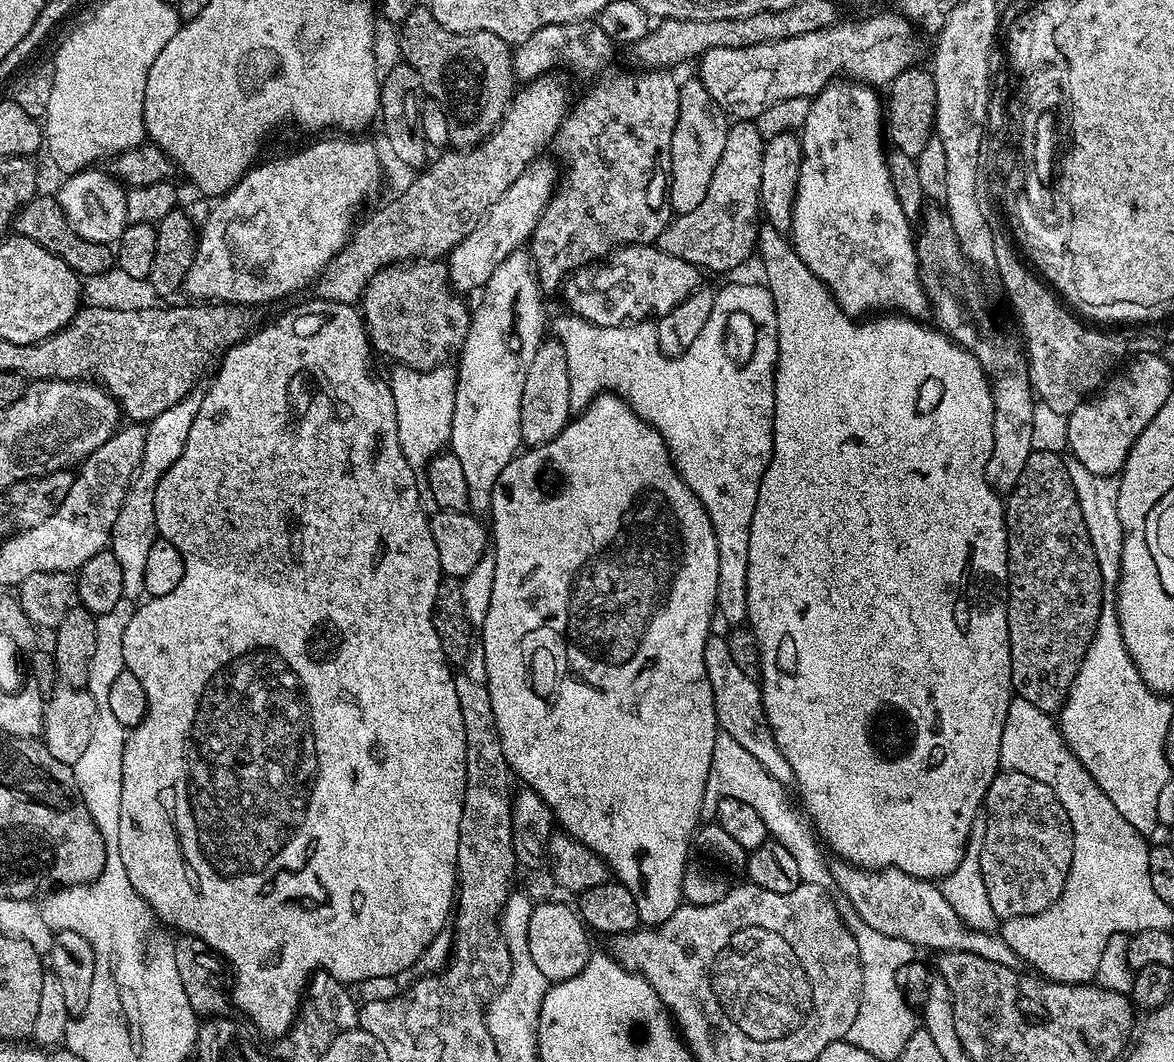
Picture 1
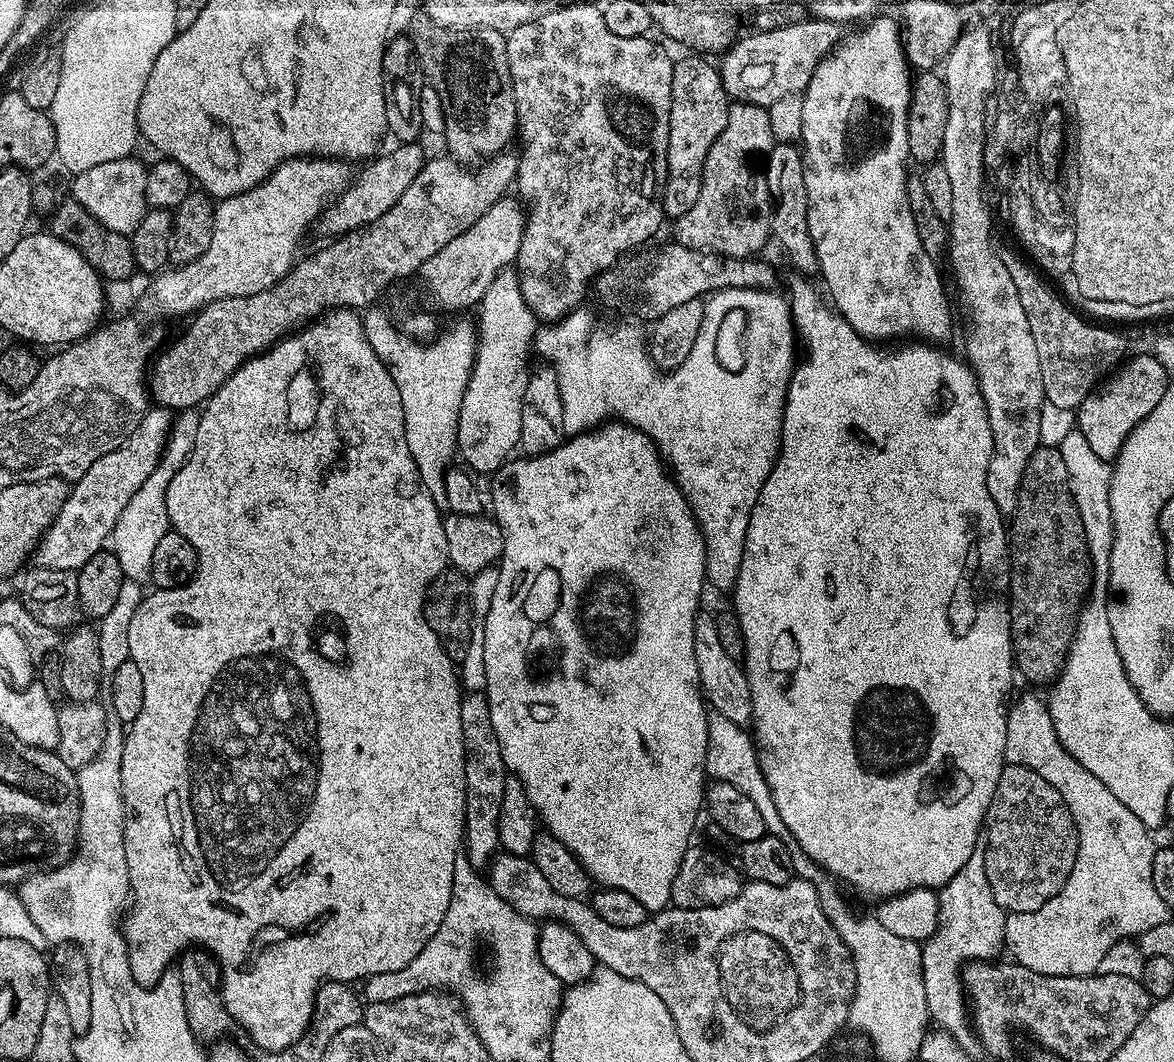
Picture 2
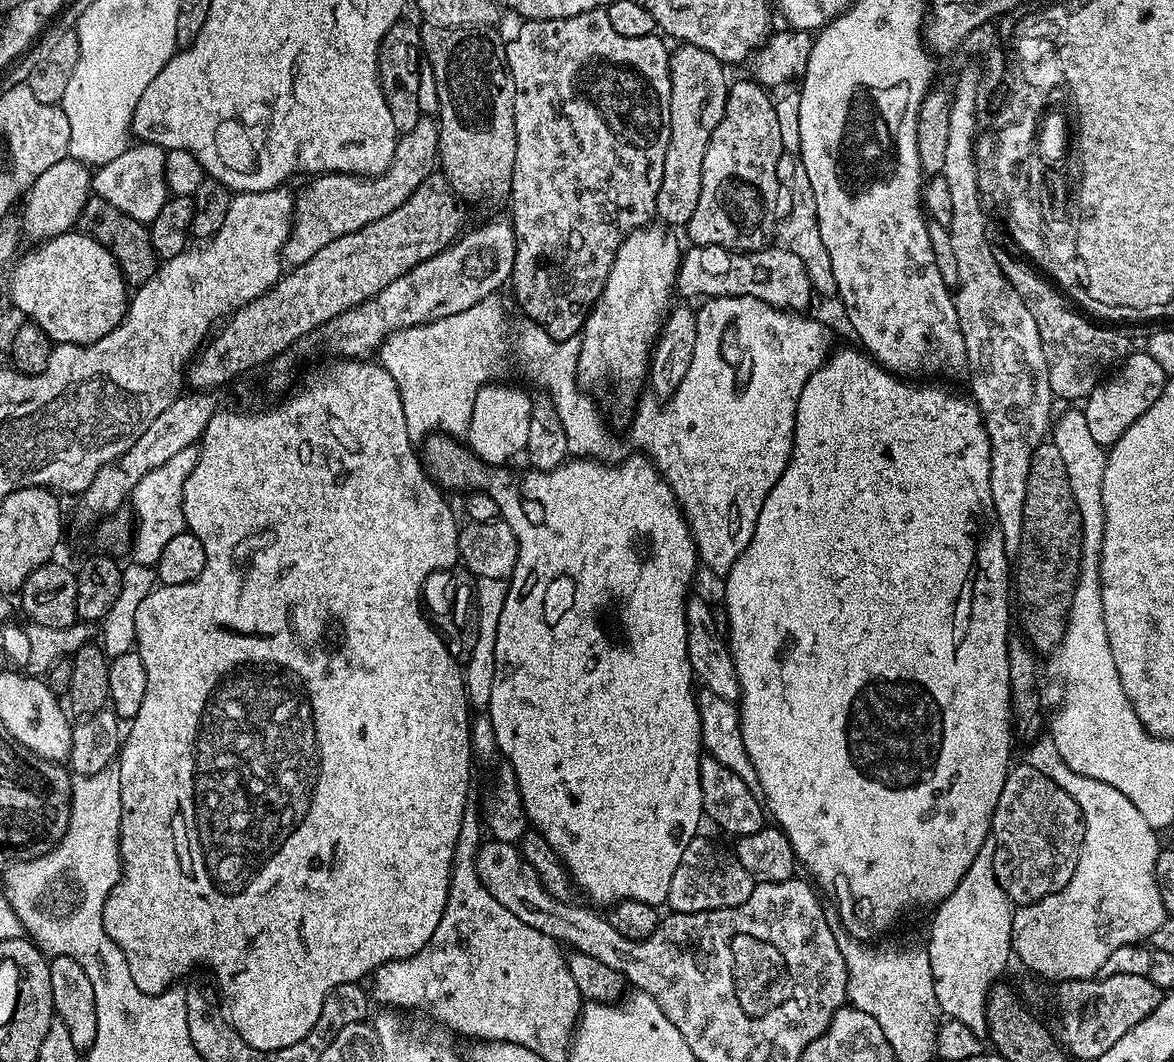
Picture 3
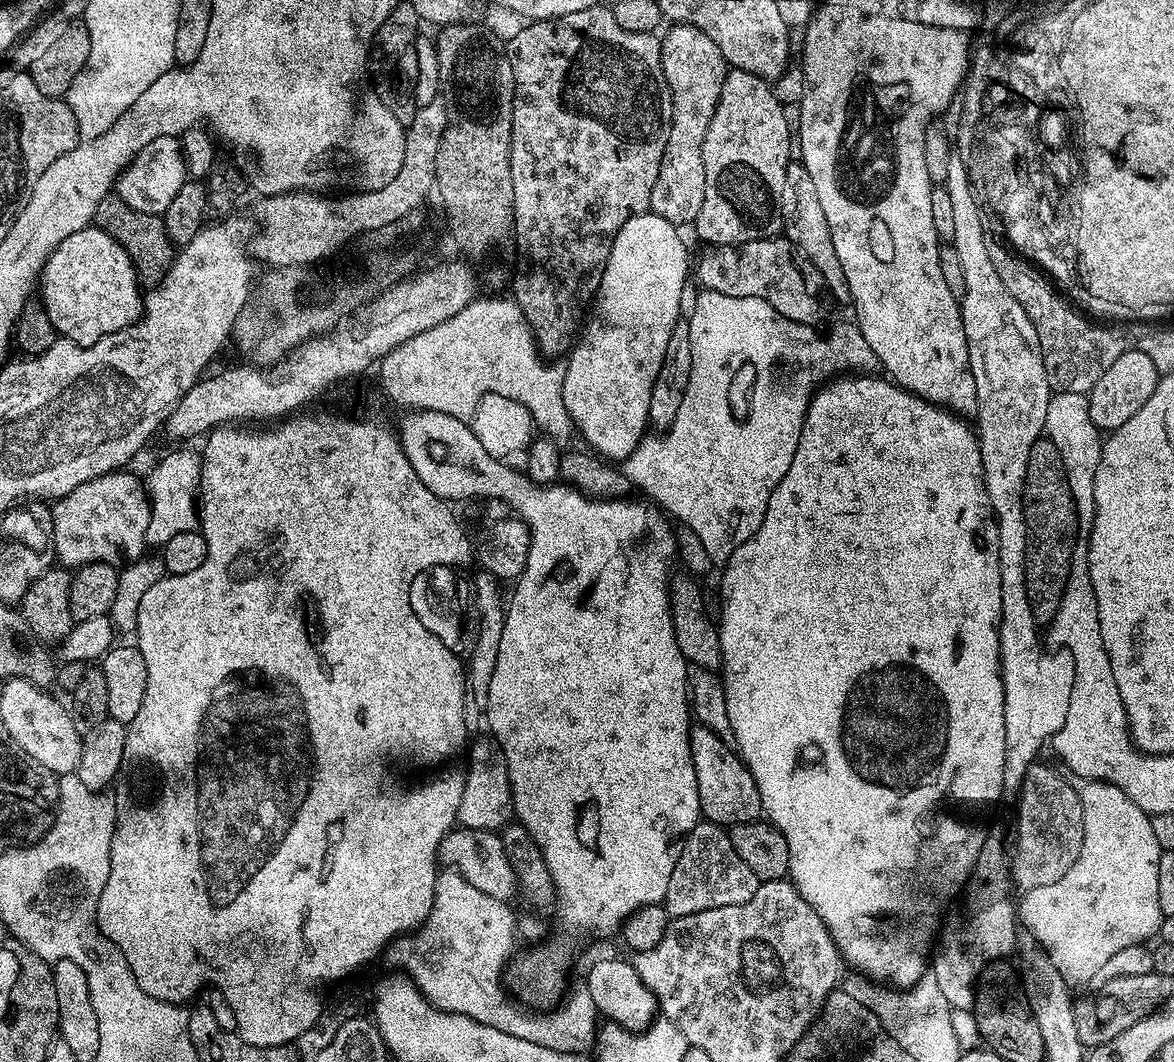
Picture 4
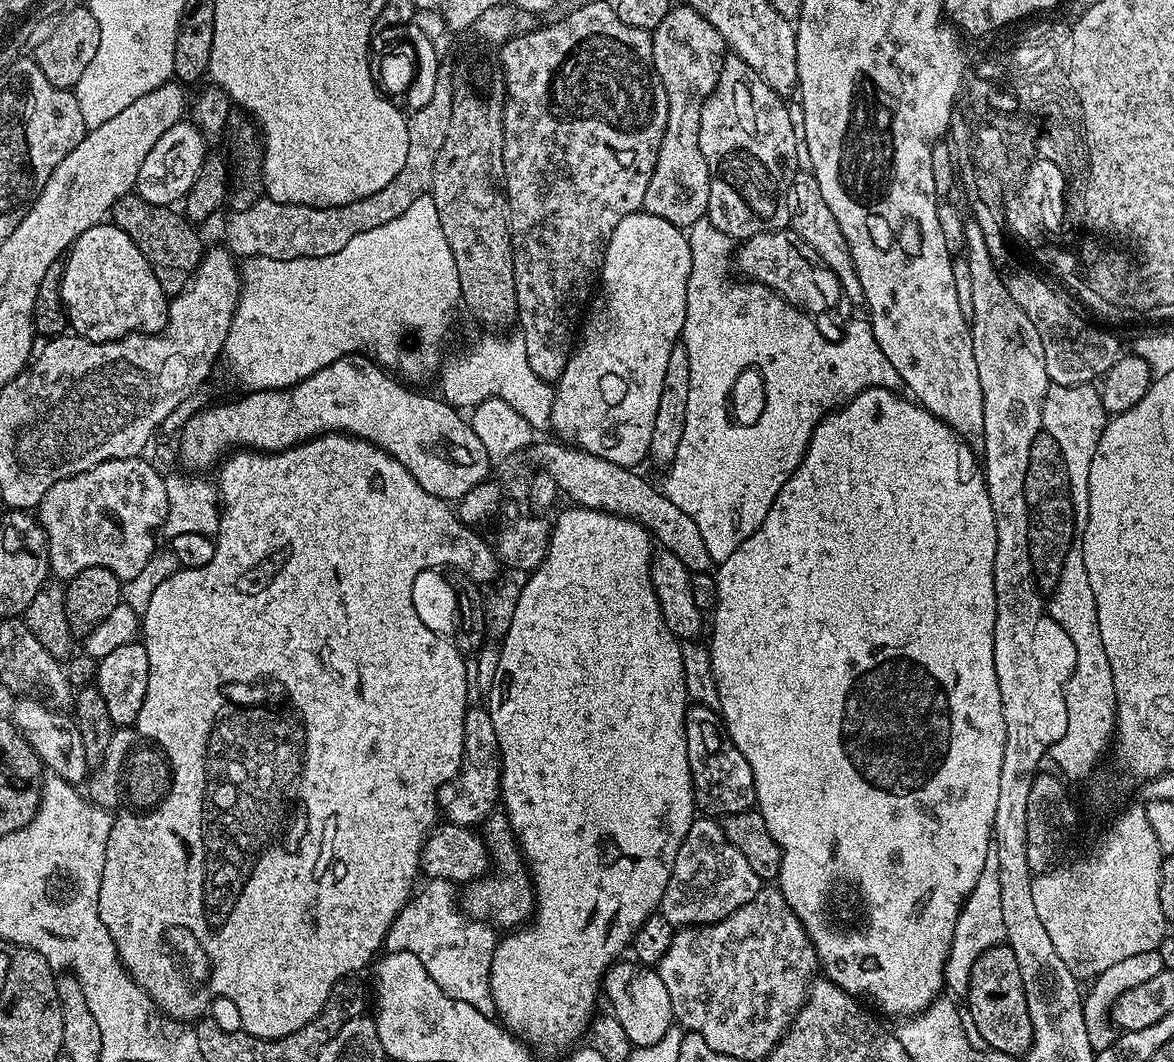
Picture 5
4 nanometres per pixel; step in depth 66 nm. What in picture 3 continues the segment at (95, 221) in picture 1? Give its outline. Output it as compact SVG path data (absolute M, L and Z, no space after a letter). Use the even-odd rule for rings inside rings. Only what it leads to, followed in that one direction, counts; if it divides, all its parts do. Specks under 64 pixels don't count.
M133 143L118 158L99 165L92 176L91 191L102 197L114 210L134 218L139 224L148 226L157 218L162 206L170 199L164 179L165 149L159 144Z

